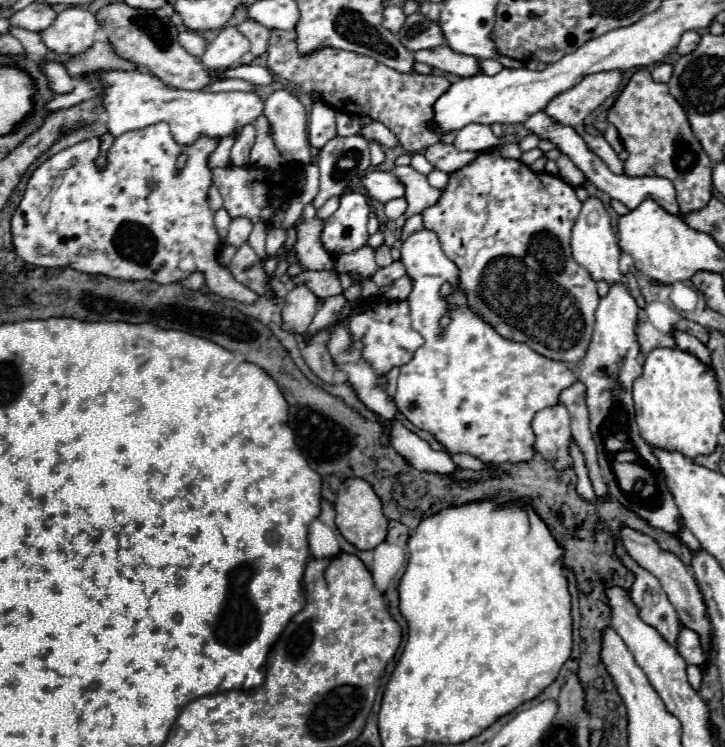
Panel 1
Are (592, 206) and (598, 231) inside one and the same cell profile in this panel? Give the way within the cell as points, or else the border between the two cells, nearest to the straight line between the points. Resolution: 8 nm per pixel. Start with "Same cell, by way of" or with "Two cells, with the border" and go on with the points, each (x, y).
Same cell, by way of (603, 220)

